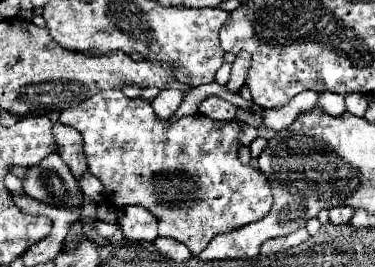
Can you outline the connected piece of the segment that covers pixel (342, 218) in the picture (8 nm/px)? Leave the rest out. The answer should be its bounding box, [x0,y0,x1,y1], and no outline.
[330,206,354,224]

